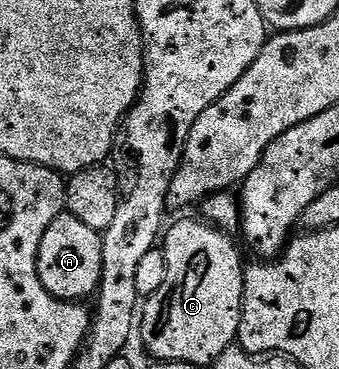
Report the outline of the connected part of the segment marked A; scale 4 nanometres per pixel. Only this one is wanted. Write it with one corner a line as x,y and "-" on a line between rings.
63,211
54,218
41,240
36,266
37,274
49,294
68,302
86,301
86,296
90,292
92,295
103,279
103,237
85,226
81,218

